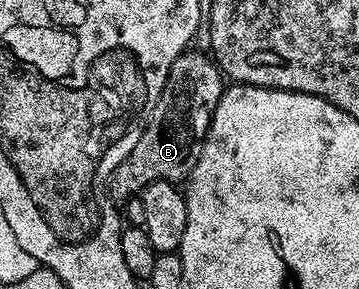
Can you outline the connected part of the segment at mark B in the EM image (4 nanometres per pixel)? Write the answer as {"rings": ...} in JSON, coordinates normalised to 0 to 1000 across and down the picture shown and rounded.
{"rings":[[[521,173],[490,201],[490,215],[479,215],[457,311],[418,384],[407,446],[390,464],[390,491],[379,491],[362,522],[362,550],[345,578],[318,585],[301,661],[320,696],[354,689],[351,623],[376,657],[393,657],[437,623],[462,623],[471,637],[526,623],[563,495],[574,484],[574,457],[585,446],[596,370],[624,315],[624,266],[607,225],[582,190],[560,194],[540,176]]]}

